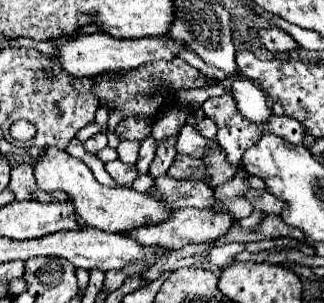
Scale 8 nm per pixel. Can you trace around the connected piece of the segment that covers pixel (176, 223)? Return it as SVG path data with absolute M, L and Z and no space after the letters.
M181 208L181 210L173 210L171 218L167 218L167 222L159 222L159 226L141 226L139 230L131 230L131 234L125 234L125 236L135 238L135 242L141 242L141 246L161 246L161 248L177 250L191 242L213 242L219 236L223 236L231 224L233 224L233 218L225 212L215 214L211 210Z

